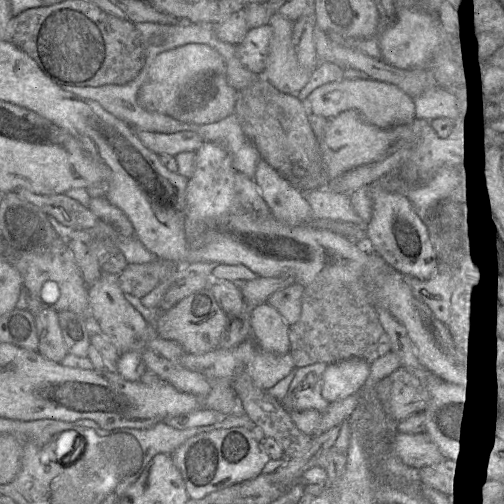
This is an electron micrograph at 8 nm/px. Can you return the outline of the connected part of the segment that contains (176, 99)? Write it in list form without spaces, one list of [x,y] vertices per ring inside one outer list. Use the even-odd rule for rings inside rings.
[[[189,43],[172,50],[164,51],[159,55],[157,55],[153,63],[151,64],[149,68],[149,73],[148,73],[148,79],[138,91],[138,96],[137,96],[138,103],[140,106],[142,106],[144,109],[148,111],[164,114],[185,123],[207,124],[207,123],[212,123],[220,119],[226,118],[234,114],[236,100],[237,100],[238,92],[240,90],[237,90],[228,82],[227,76],[225,74],[225,68],[226,68],[226,61],[224,57],[220,53],[218,53],[214,48],[206,44]],[[211,75],[218,75],[218,76],[213,81],[211,81],[209,78],[209,76]],[[210,83],[213,83],[212,94],[210,92],[206,93],[206,88]]]

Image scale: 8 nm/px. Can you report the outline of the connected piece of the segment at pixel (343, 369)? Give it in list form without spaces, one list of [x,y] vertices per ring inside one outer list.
[[[359,358],[327,364],[320,378],[321,395],[331,403],[356,394],[364,386],[368,375],[368,363]]]

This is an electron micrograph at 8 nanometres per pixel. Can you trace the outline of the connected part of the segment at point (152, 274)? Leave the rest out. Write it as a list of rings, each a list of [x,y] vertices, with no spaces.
[[[160,258],[148,263],[131,263],[118,276],[118,284],[125,294],[141,300],[160,282],[171,277],[176,272],[176,266],[174,262]]]

